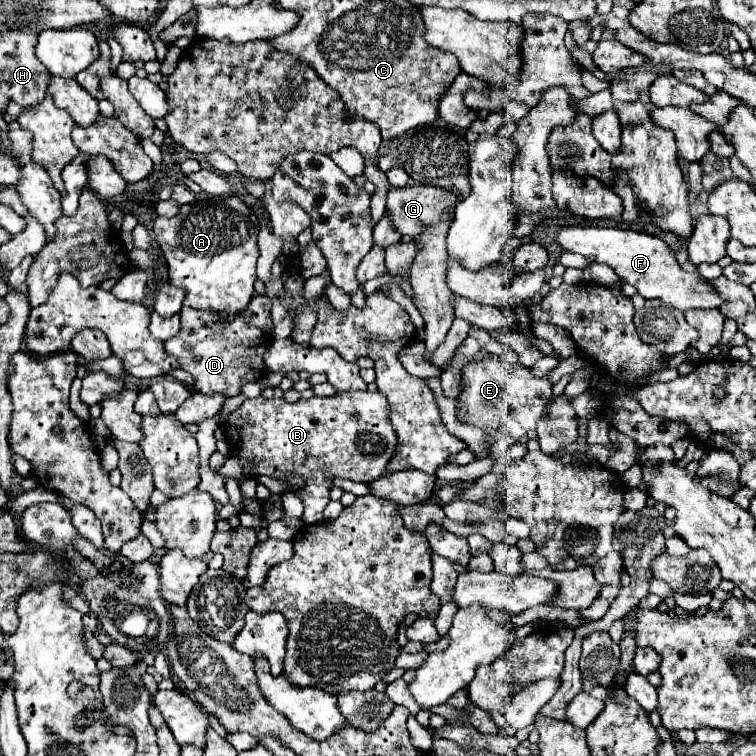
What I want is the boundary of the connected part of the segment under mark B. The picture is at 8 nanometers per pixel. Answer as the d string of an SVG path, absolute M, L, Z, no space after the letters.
M344 391L334 397L312 397L308 401L296 401L288 403L284 399L272 397L256 397L248 399L232 411L224 421L222 421L222 431L226 435L226 441L230 445L230 455L240 457L250 461L246 465L246 475L260 477L268 475L274 479L286 479L292 475L298 475L304 479L304 485L296 489L294 493L302 499L304 503L304 523L318 523L322 521L322 511L324 505L328 503L328 491L332 489L330 479L326 477L326 469L332 469L332 473L340 479L358 479L360 483L372 483L380 475L384 475L386 465L390 463L394 449L396 449L396 433L390 425L390 407L386 403L386 397L380 393L370 393L370 391Z

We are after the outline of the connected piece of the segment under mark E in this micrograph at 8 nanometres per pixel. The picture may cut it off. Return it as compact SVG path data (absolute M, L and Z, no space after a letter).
M500 355L486 357L484 361L480 359L478 363L468 363L462 369L462 385L464 387L458 393L458 403L462 409L466 409L462 423L484 431L484 451L488 451L488 457L494 457L494 453L490 453L494 433L500 431L506 421L514 419L524 429L536 429L536 421L544 419L544 407L550 401L548 395L552 395L552 383L548 377L536 377L530 369L522 367L520 363L512 365Z

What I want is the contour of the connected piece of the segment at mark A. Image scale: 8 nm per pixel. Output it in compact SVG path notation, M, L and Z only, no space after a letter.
M226 195L226 197L198 197L194 203L188 203L188 205L182 205L178 215L168 219L168 217L158 217L154 221L154 227L152 227L154 235L156 235L156 243L160 245L164 257L166 257L166 263L168 263L168 277L170 277L170 283L178 285L178 287L184 287L186 289L186 299L184 299L184 305L186 307L192 307L192 309L212 309L212 311L226 311L228 313L228 319L232 319L236 313L240 313L248 301L254 297L254 281L256 281L256 259L258 259L258 245L256 245L256 237L258 237L258 231L260 231L260 219L254 215L252 207L236 197L236 195Z

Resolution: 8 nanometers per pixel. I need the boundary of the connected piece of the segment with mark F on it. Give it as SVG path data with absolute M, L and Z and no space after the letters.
M558 227L558 243L584 257L596 257L616 271L620 279L634 285L644 299L662 299L664 303L688 311L688 309L718 309L724 301L708 279L700 273L690 273L680 267L672 249L658 237L646 231L618 229L618 227Z

